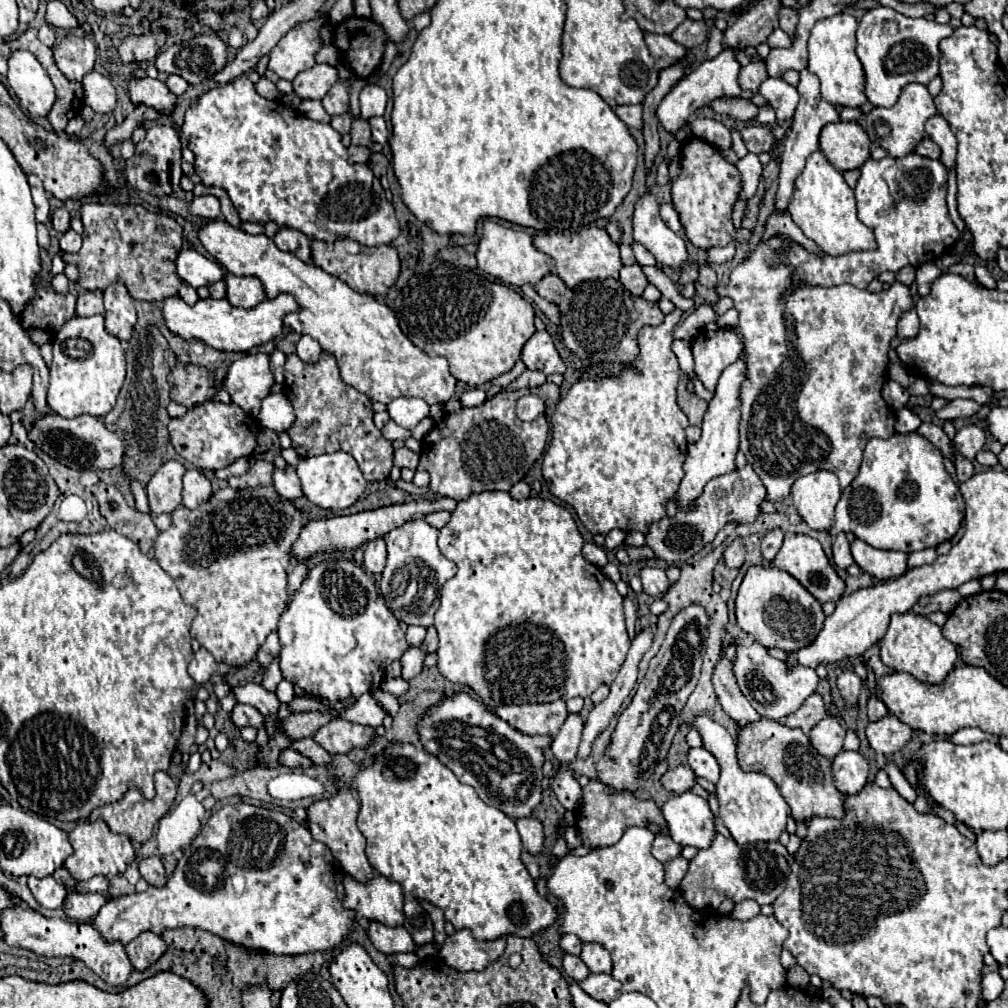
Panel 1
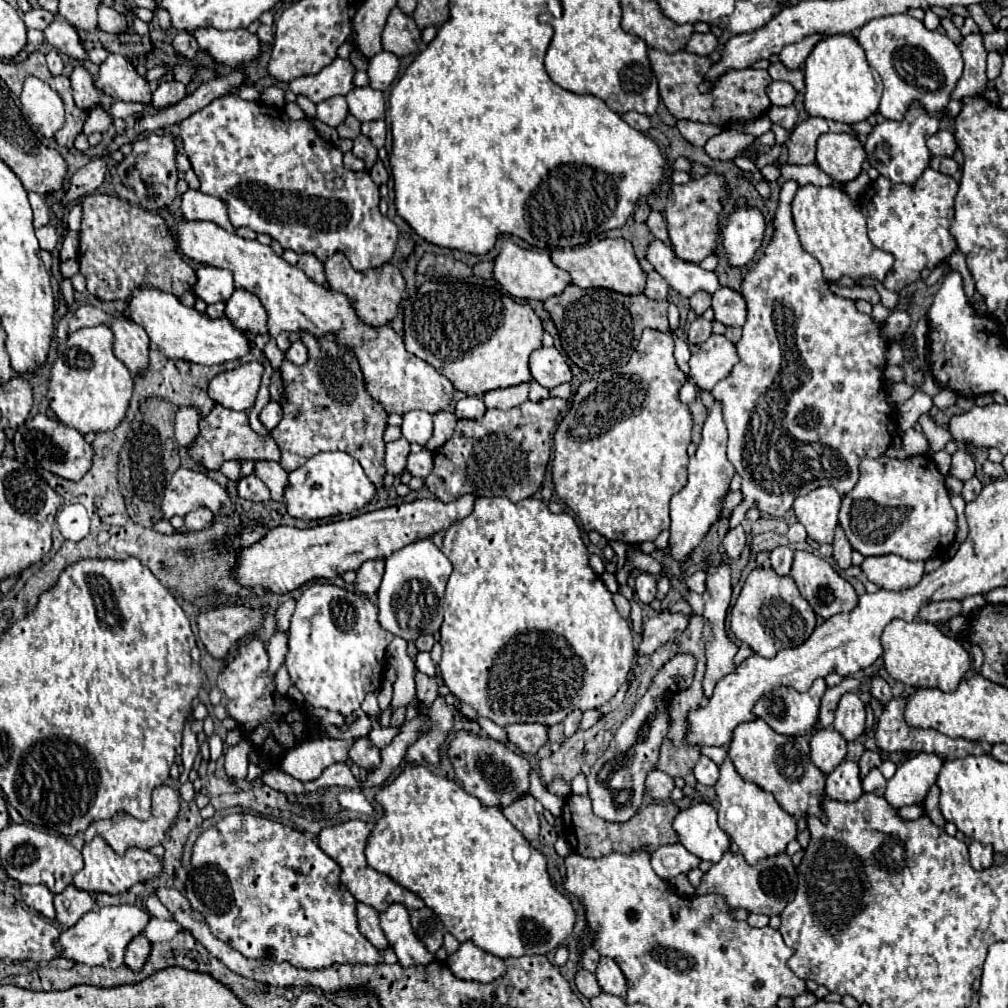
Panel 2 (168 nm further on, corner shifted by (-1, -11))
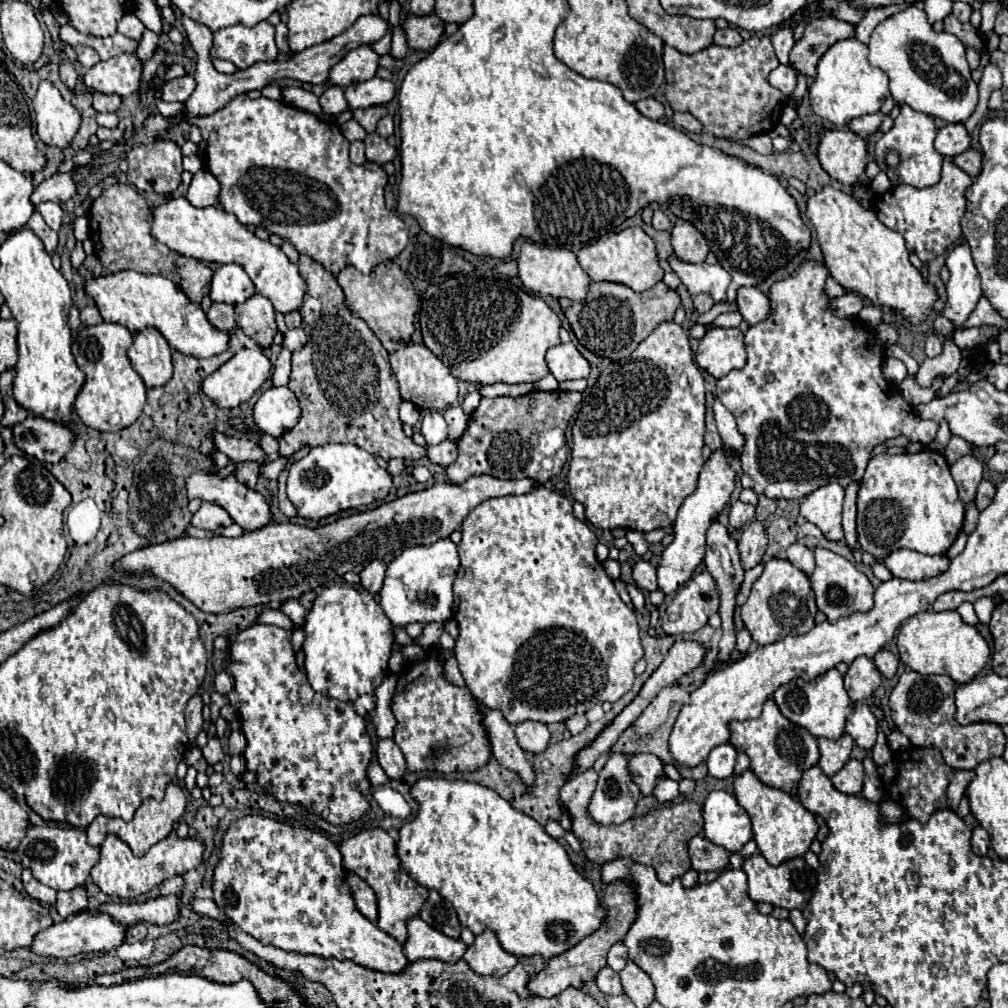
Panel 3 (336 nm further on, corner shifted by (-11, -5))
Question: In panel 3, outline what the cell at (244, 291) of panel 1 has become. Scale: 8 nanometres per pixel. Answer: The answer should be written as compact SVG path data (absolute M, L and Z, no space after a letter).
M253 295L245 303L235 305L235 321L241 331L251 337L259 347L269 349L277 333L275 309L263 295Z

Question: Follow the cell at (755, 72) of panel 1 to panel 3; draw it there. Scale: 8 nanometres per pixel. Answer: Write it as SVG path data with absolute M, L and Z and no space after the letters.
M753 35L737 47L711 45L699 53L683 55L665 47L665 97L673 111L687 111L697 117L703 129L715 137L743 141L767 133L779 125L787 97L769 85L769 73L779 65L771 39Z

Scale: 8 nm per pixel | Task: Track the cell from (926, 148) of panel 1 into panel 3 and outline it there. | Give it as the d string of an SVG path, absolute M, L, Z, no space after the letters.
M967 149L965 153L953 157L953 163L959 165L971 177L977 177L979 175L979 169L983 165L983 153L981 151L975 151L975 149Z

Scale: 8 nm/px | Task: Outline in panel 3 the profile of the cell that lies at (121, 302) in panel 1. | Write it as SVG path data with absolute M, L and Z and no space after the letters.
M145 329L135 335L129 359L147 387L163 387L173 375L171 347L157 329Z

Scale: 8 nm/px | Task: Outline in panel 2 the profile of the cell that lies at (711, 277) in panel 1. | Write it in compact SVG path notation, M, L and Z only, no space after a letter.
M697 291L697 293L689 299L689 303L691 303L691 309L693 309L697 315L701 315L705 309L711 307L711 295L709 295L707 291Z

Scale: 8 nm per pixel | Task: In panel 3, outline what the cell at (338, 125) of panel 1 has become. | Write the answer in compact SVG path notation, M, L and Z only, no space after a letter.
M373 105L373 107L367 107L367 109L355 109L353 111L353 119L367 131L367 133L373 133L375 131L375 125L377 121L387 115L387 105Z

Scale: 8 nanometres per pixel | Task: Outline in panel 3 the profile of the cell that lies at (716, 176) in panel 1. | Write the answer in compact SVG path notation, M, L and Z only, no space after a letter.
M687 221L675 223L671 231L671 245L675 257L687 263L703 263L709 253L705 237Z

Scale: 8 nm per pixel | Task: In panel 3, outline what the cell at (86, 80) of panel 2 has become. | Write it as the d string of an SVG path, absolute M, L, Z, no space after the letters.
M93 93L93 107L99 113L117 113L121 107L121 97L119 95Z

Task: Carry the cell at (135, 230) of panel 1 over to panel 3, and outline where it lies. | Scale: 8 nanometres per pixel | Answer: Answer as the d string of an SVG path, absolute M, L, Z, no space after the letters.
M117 183L105 189L93 201L87 215L89 229L91 229L89 239L93 241L95 253L105 267L103 275L117 273L123 269L131 269L145 275L163 275L171 279L193 303L199 303L205 295L209 295L213 271L205 263L197 259L187 259L185 255L171 251L167 245L153 239L149 213L151 213L151 207L129 183Z

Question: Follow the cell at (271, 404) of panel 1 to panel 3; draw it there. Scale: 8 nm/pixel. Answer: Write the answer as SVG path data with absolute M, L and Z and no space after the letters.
M269 387L253 407L255 427L259 433L267 433L271 437L281 437L287 429L297 425L299 417L299 399L289 387Z

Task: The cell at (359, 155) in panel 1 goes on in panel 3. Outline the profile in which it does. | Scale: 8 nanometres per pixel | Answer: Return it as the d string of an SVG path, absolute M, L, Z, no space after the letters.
M353 141L353 143L351 143L349 157L351 157L351 161L353 161L355 165L361 165L361 163L367 161L367 159L365 159L365 145L363 145L363 141Z

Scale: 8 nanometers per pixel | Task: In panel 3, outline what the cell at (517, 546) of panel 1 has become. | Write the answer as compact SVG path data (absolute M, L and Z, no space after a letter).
M543 485L533 489L529 495L507 495L507 497L495 497L479 503L465 519L461 527L463 539L459 543L459 557L461 567L457 571L457 579L453 583L455 603L453 603L453 617L459 625L459 639L455 643L455 657L459 661L459 671L465 679L465 685L471 689L471 693L479 699L481 705L487 709L499 709L505 719L511 725L523 723L523 721L539 721L539 723L557 723L565 721L571 715L585 713L591 709L597 701L617 701L621 695L625 695L633 687L633 667L643 657L643 647L639 643L639 625L633 609L629 609L619 593L613 587L613 581L607 577L603 565L595 557L595 545L597 537L595 533L579 519L573 517L571 503L557 491L551 491Z

